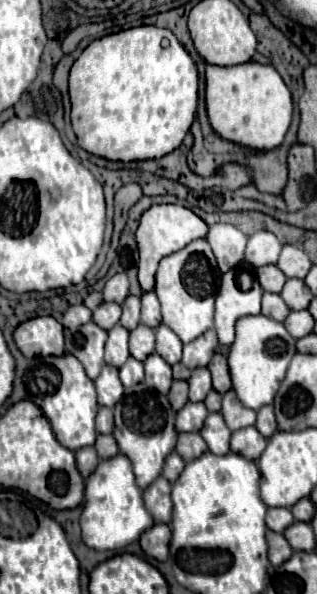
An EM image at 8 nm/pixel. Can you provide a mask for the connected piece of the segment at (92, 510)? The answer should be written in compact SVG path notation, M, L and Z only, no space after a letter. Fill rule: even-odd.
M125 454L101 460L95 472L85 480L85 502L79 518L83 542L93 550L119 550L139 540L141 532L153 526L153 518L149 516L141 494L141 488L135 484L131 462Z

